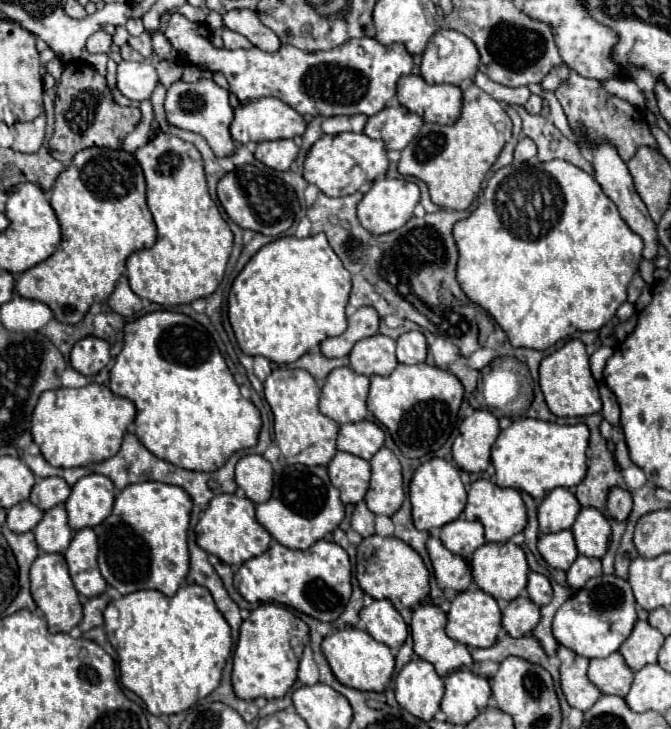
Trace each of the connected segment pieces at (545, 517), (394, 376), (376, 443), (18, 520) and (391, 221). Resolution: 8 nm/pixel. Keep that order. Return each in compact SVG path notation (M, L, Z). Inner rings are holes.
M554 488L538 506L538 524L542 534L552 534L572 528L580 504L576 496L566 488Z
M398 364L388 376L372 376L368 392L368 410L382 422L396 446L408 458L422 458L428 452L434 452L448 440L454 430L458 408L464 396L460 380L448 370L422 364Z
M354 422L342 424L338 432L338 450L370 460L384 444L384 432L376 422Z
M28 500L12 506L8 510L8 518L6 518L6 526L12 532L30 532L42 518L42 510L38 510L34 504L30 504Z
M386 176L376 178L358 204L358 220L372 234L388 234L392 230L402 228L414 216L414 206L418 204L418 200L420 200L420 190L416 182L406 178L386 178Z

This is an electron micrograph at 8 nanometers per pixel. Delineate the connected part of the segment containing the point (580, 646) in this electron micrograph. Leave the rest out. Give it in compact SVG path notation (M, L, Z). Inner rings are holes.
M600 576L594 578L594 586L578 590L572 598L568 598L556 612L552 622L552 632L558 644L570 648L572 652L586 656L586 658L606 658L608 654L616 652L620 644L630 636L636 624L636 602L632 588L626 580L618 576ZM578 604L590 604L596 614L576 610Z

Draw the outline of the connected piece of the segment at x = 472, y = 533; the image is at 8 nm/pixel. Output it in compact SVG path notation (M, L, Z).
M458 518L458 520L442 526L440 540L450 552L462 556L464 560L470 560L472 552L486 542L482 524L478 520L470 522L466 518Z

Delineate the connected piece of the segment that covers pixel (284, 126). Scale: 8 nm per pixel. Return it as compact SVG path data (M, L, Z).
M258 98L250 102L240 102L234 108L234 120L230 124L230 134L238 144L294 138L294 136L302 136L304 130L306 130L304 118L278 98Z

